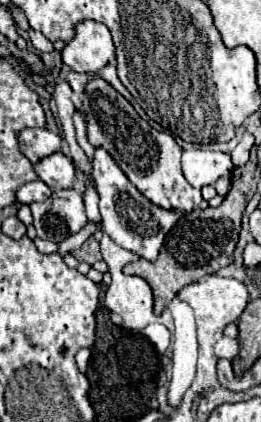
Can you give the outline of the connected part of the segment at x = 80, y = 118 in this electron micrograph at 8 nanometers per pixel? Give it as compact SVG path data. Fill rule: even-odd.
M76 109L74 113L74 129L76 129L76 139L78 139L78 145L86 151L86 155L90 157L94 147L88 143L88 137L86 137L86 113L82 113L80 109Z

